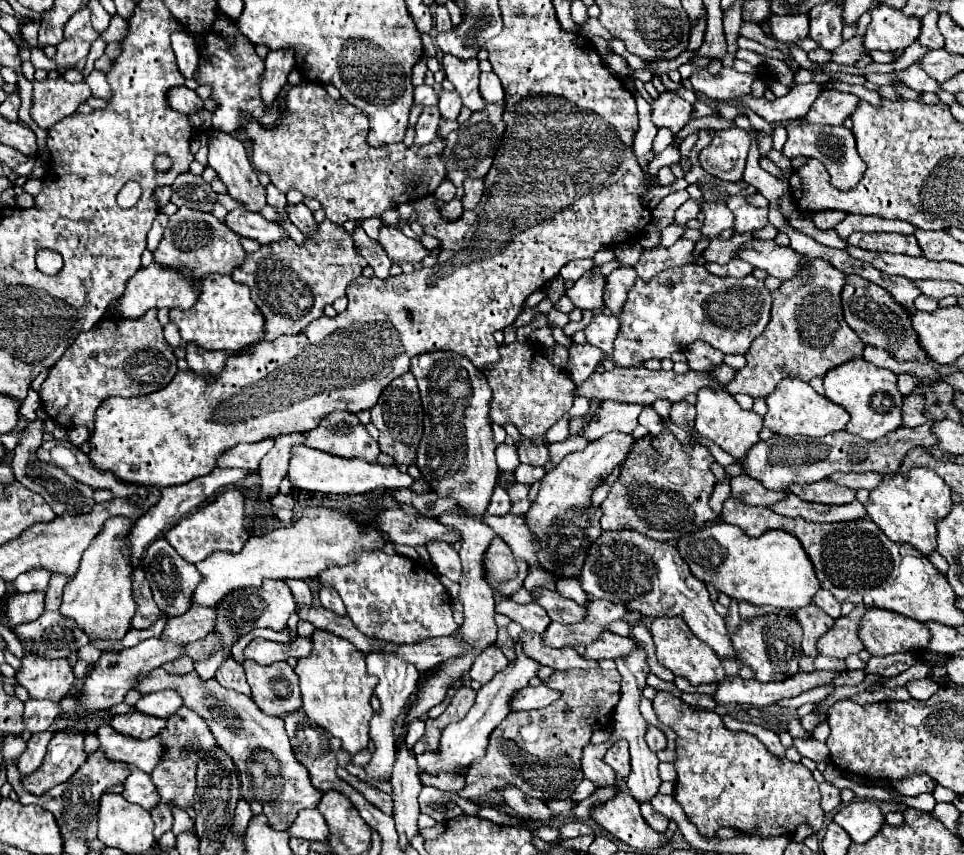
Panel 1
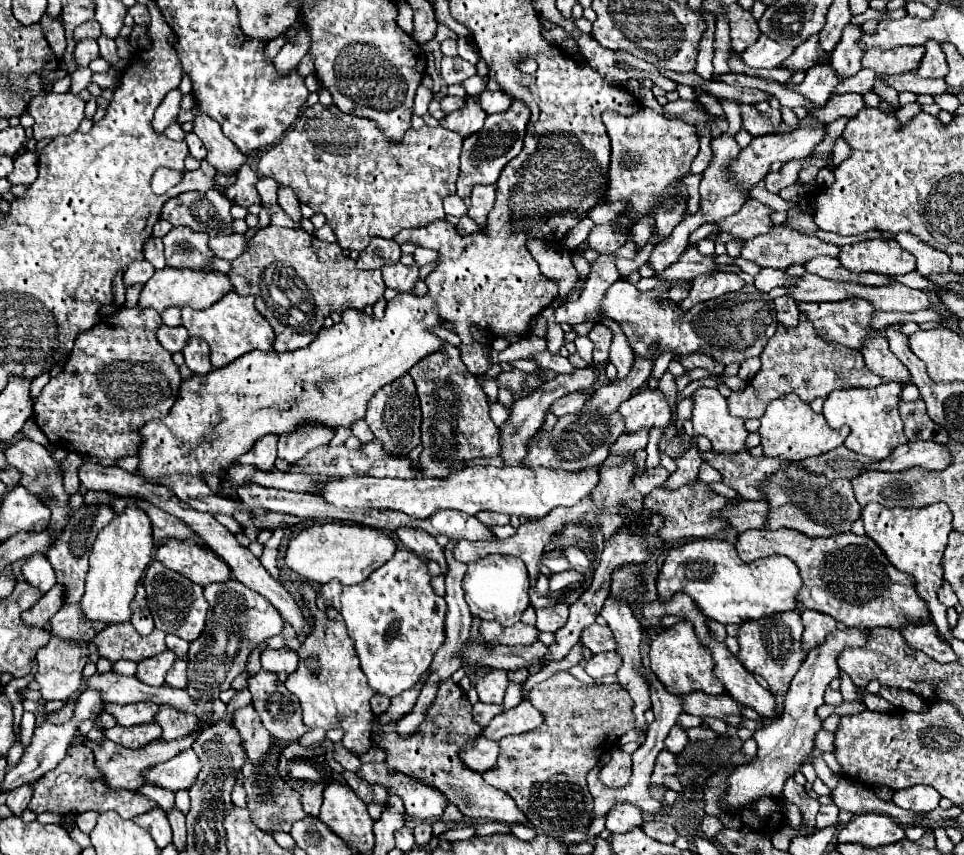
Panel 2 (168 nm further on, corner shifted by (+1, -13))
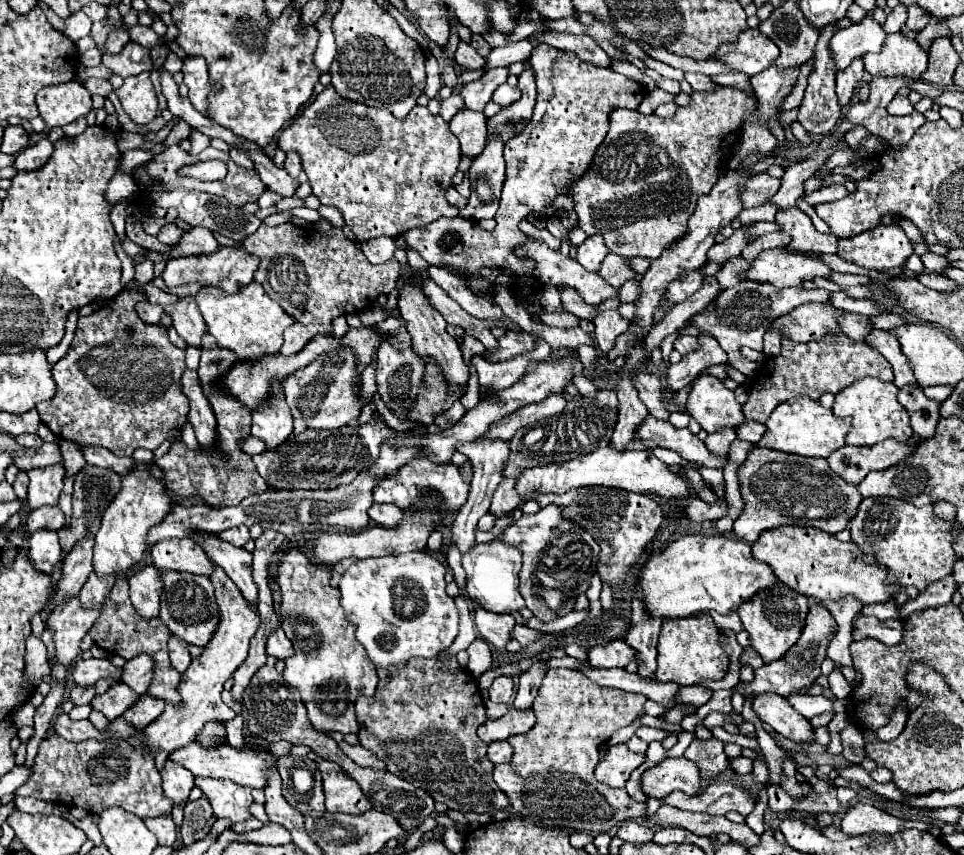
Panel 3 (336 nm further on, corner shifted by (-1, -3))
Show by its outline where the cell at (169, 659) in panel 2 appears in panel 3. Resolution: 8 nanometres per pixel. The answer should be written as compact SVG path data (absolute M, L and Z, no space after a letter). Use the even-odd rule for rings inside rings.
M138 655L132 661L126 661L122 667L122 683L126 683L136 693L146 693L148 683L152 681L152 659L148 655Z

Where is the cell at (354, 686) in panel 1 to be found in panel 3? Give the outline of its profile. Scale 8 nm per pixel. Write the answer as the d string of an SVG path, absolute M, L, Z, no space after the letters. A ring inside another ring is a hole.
M290 549L274 563L282 593L276 613L296 651L292 657L284 659L284 681L300 691L308 719L316 729L358 733L360 729L354 715L356 697L372 695L378 685L378 675L366 649L354 637L356 627L344 615L340 591L330 585L330 567L308 557L302 549Z

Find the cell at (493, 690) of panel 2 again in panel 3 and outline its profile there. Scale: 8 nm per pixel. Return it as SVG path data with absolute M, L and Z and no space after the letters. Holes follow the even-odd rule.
M498 677L492 687L488 689L490 701L494 703L510 703L514 695L514 679L512 677Z

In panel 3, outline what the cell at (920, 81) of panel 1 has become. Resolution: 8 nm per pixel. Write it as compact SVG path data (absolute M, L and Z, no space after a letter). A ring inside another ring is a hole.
M896 95L892 99L892 103L888 105L888 113L890 115L896 115L896 117L902 117L902 115L910 115L914 111L914 105L908 101L908 97L900 97Z

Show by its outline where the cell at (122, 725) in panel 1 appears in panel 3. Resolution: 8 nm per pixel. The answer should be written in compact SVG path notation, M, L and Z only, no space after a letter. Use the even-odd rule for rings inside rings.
M144 693L130 709L124 711L122 717L128 719L128 723L132 723L136 729L144 729L160 715L160 711L164 711L164 705L164 699L156 699L150 693Z

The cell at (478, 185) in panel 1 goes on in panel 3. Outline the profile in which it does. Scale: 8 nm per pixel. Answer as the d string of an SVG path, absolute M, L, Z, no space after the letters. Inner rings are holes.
M492 135L486 139L486 147L482 155L478 155L468 171L470 179L470 197L468 205L460 209L464 219L492 219L498 211L500 191L504 183L504 157L502 157L504 141L500 135Z

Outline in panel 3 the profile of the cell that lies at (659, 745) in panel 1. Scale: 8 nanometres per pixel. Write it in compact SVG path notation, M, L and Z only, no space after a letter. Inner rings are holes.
M678 757L678 759L664 759L660 765L644 771L642 785L648 797L664 799L672 791L684 791L686 795L698 795L702 781L700 781L696 763L684 757Z

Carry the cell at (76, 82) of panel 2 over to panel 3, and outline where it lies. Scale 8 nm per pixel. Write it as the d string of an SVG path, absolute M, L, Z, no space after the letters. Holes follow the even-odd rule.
M90 77L84 85L88 87L88 91L92 95L100 95L100 97L108 97L114 91L114 87L110 85L110 81L104 81L104 79L92 79Z

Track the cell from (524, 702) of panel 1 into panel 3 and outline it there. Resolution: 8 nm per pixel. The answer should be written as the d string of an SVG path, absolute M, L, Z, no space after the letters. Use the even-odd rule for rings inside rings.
M510 709L504 717L496 719L496 721L488 721L478 729L478 737L482 739L482 743L490 745L494 741L506 741L512 735L522 735L528 729L532 729L536 723L536 715L534 711L516 711Z

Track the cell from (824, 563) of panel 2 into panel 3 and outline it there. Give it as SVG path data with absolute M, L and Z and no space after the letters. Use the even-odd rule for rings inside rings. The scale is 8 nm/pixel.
M782 525L780 529L764 531L764 535L752 545L752 555L770 565L784 585L812 599L838 601L846 595L854 595L862 603L884 603L890 599L892 591L896 591L896 587L884 585L888 571L884 571L872 555L864 555L856 549L856 543L842 543L834 535L816 527Z

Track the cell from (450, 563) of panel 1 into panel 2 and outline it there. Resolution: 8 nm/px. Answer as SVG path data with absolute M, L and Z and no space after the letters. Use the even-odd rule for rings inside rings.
M398 529L398 539L406 545L406 549L414 551L416 555L424 555L424 559L428 561L436 561L442 567L442 573L448 573L448 563L444 557L444 549L436 543L434 537L430 537L428 533L422 533L418 529Z

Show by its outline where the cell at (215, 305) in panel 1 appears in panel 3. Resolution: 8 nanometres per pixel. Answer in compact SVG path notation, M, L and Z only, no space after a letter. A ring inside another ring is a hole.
M256 281L244 285L240 293L232 295L216 295L222 293L218 287L204 287L194 299L204 317L208 333L216 337L218 347L230 349L244 361L258 361L266 355L276 355L282 347L282 333L288 325L292 325L292 317L268 297L264 287Z

